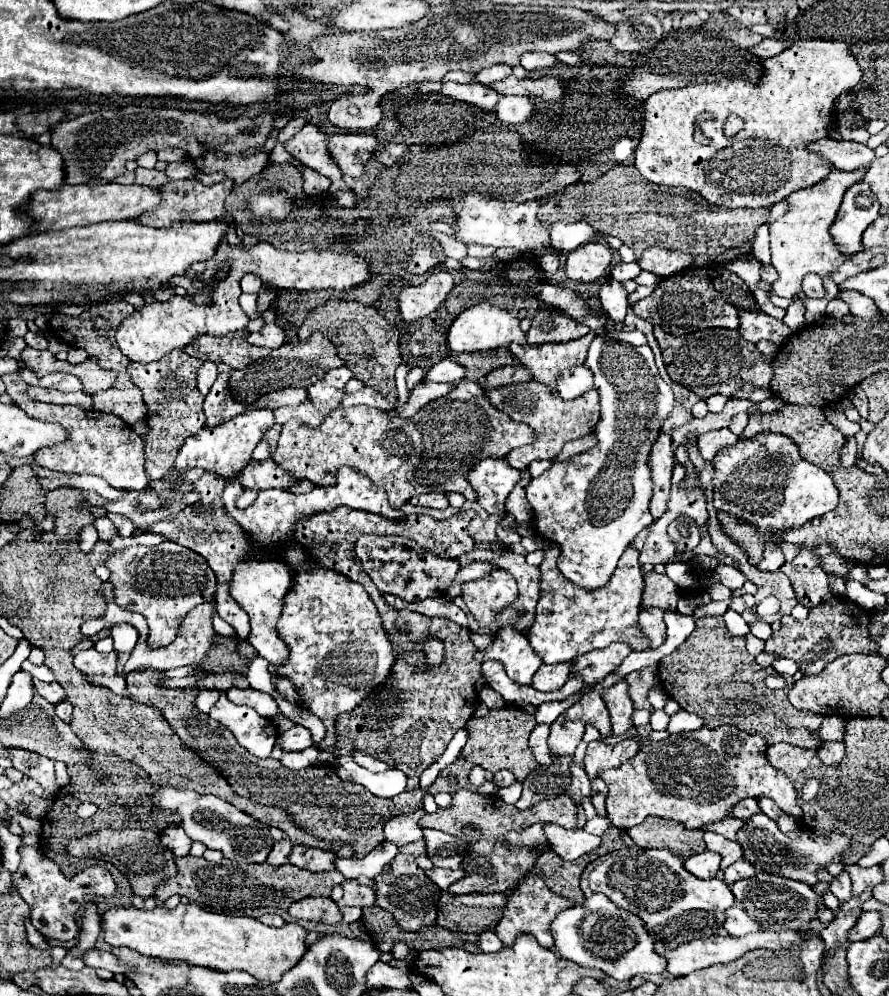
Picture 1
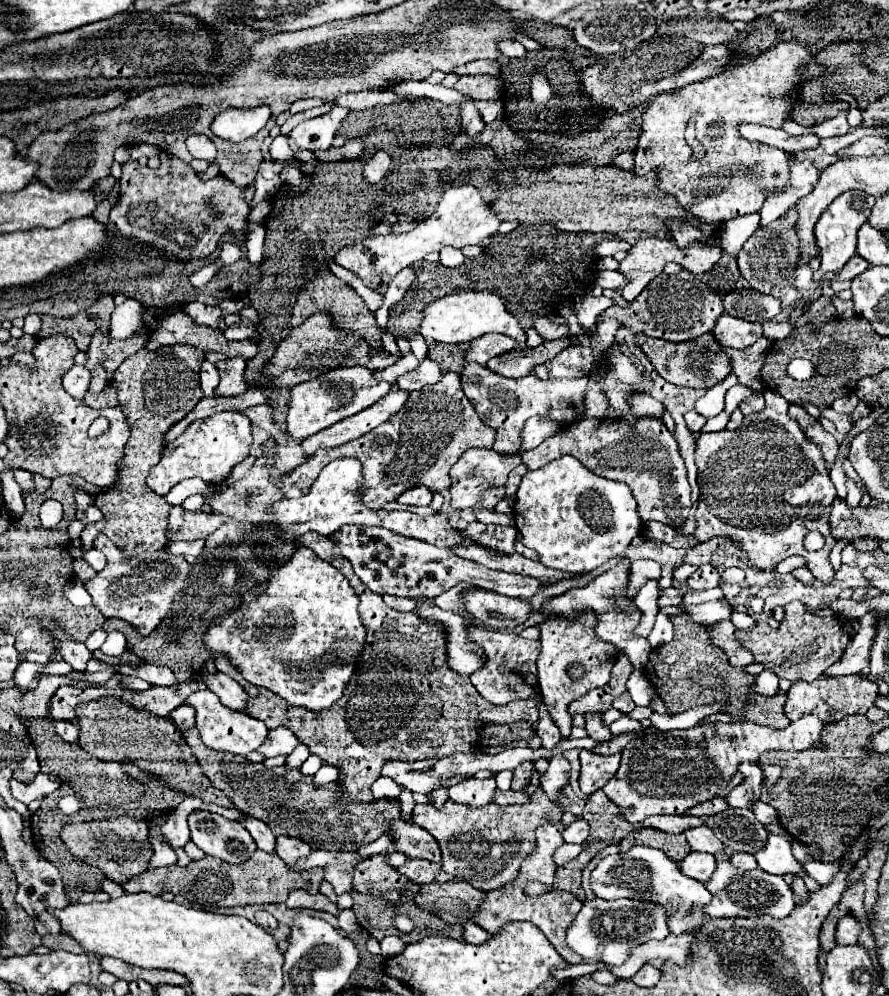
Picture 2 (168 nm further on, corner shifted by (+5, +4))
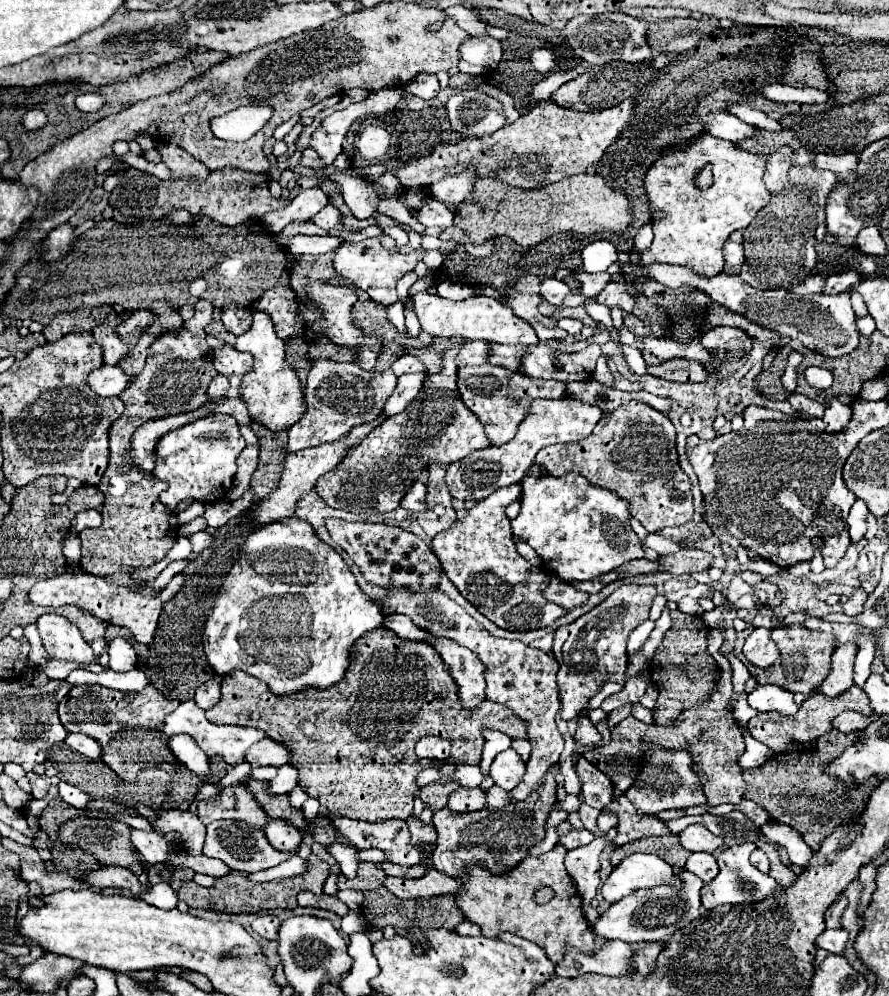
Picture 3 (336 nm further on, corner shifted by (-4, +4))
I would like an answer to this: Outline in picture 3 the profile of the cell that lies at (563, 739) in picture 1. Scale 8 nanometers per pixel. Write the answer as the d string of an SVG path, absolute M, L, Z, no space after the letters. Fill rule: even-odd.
M635 584L619 586L597 608L577 618L573 624L561 626L555 632L553 652L559 662L557 686L559 686L563 720L571 720L581 712L581 708L589 702L589 698L595 692L599 692L599 688L605 684L603 682L605 676L613 682L625 682L627 638L641 622L649 618L649 610L655 596L657 596L657 590L653 586L635 586ZM601 622L605 622L607 626L599 634L595 632L595 626Z

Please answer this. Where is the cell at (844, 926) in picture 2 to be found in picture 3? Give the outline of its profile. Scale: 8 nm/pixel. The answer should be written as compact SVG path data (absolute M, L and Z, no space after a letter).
M843 928L825 930L823 934L817 936L817 948L827 950L829 954L841 954L845 950L847 942L849 942L849 932L845 932Z

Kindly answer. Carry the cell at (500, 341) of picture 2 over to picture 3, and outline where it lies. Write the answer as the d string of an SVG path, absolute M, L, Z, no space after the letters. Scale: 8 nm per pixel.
M475 340L475 342L465 342L455 358L457 366L467 366L467 364L483 364L487 362L487 354L489 354L489 342L481 342L481 340Z

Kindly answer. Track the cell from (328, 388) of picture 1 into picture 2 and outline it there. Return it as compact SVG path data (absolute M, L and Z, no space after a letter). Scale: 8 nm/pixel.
M352 366L352 368L336 368L330 370L328 374L296 384L290 388L290 398L288 398L288 416L286 416L286 430L296 438L304 440L334 422L340 422L342 418L348 418L374 402L378 402L382 396L390 392L388 382L376 382L372 376L372 370L364 366Z

